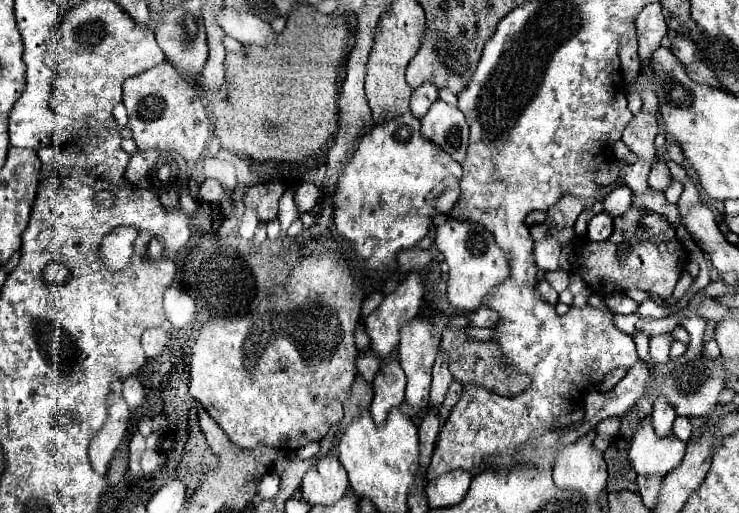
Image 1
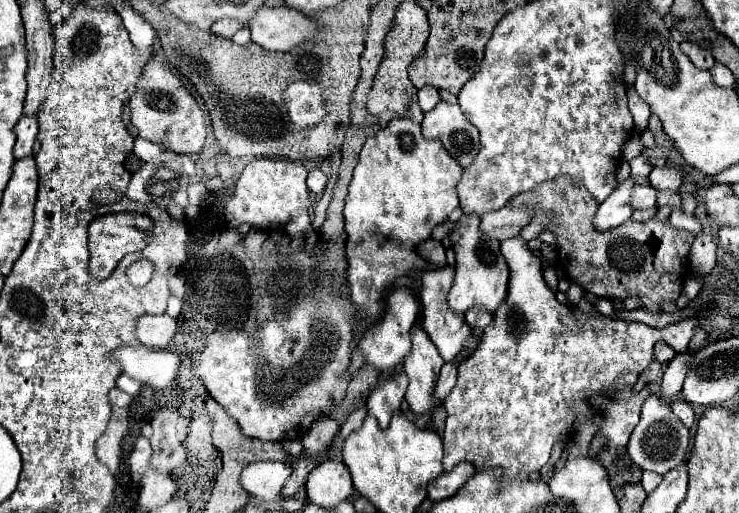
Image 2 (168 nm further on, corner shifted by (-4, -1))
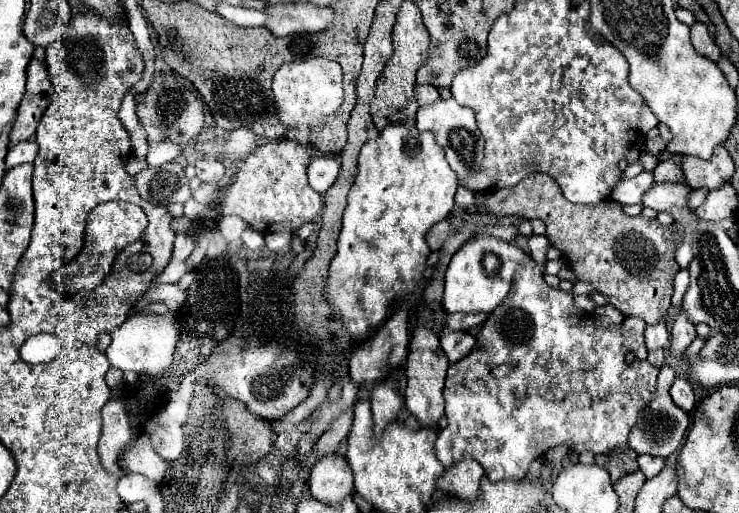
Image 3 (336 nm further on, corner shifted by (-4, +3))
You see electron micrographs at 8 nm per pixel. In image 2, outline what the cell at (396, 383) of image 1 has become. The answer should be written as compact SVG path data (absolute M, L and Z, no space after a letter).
M396 372L390 378L382 380L370 392L368 402L366 402L368 414L378 420L380 428L386 428L390 424L392 414L400 410L406 388L408 388L408 376L404 372Z

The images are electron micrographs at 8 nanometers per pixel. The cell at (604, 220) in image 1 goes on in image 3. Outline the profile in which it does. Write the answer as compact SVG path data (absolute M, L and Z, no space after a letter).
M642 172L634 178L624 178L610 194L610 200L628 206L628 204L640 204L640 198L644 192L654 184L654 178L650 172Z

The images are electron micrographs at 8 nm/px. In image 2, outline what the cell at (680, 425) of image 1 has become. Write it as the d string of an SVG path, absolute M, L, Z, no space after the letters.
M676 398L676 400L672 402L672 412L684 422L686 428L690 428L690 426L694 424L694 410L692 410L692 406L690 406L688 402Z

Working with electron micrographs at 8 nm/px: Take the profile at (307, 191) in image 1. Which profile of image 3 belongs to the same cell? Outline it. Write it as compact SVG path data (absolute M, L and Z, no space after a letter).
M314 156L308 164L308 182L310 186L324 194L336 180L340 172L340 162L334 156Z

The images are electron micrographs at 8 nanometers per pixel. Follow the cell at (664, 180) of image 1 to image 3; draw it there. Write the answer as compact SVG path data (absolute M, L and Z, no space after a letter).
M662 160L654 170L656 182L682 182L682 178L684 178L682 168L674 160Z

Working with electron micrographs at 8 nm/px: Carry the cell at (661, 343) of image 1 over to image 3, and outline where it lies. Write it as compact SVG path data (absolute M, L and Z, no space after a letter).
M660 320L654 326L646 326L646 346L648 350L658 350L658 348L668 348L670 336L666 328L666 320Z

